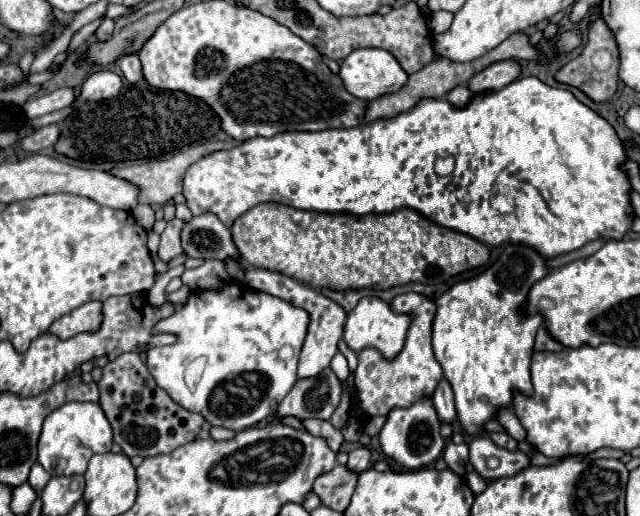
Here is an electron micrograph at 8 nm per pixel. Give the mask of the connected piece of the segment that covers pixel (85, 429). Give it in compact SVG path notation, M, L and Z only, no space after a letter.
M66 403L52 411L38 439L38 463L52 475L78 475L94 453L108 453L112 447L112 427L98 403Z

